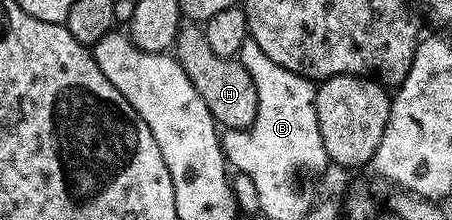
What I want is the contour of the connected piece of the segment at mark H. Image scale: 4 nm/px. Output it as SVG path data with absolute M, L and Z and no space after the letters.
M182 25L177 34L175 57L222 129L243 130L254 122L258 114L258 93L250 73L243 68L238 59L216 55L208 45L205 31L200 25Z

